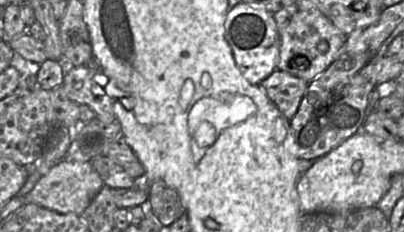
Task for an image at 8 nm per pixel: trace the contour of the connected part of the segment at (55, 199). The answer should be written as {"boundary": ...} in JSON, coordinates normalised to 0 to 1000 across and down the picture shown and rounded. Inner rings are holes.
{"boundary":[[[156,685],[101,759],[59,858],[62,879],[84,875],[151,922],[200,927],[255,802],[252,772],[218,685]]]}

